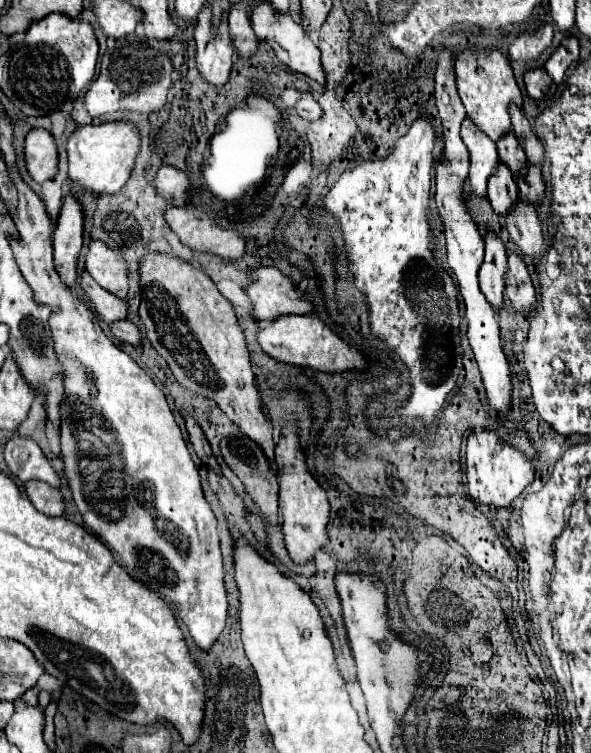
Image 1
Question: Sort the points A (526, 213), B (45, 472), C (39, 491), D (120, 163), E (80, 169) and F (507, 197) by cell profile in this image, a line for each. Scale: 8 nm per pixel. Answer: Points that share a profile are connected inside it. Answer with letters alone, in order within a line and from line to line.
A
B
C
D E
F

